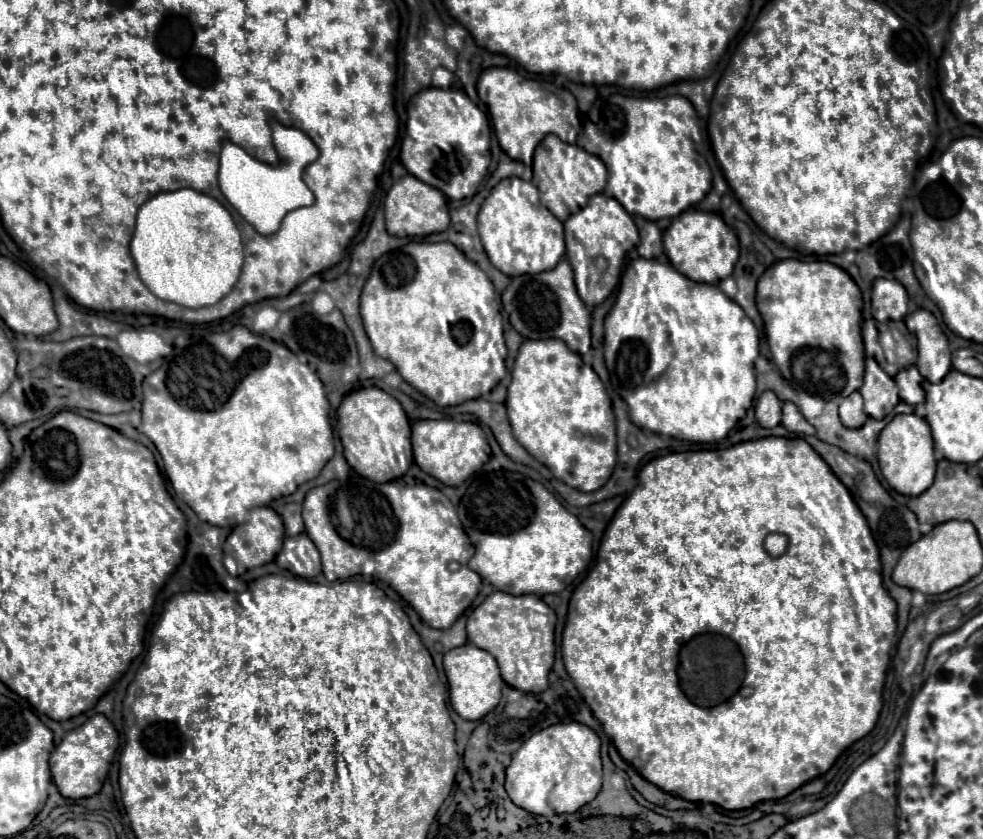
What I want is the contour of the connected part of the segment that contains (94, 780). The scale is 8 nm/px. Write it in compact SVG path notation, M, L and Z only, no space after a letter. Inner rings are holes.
M94 715L82 727L68 731L62 743L50 755L52 779L58 785L62 797L84 799L96 795L102 789L102 783L108 775L108 767L113 762L117 749L118 733L104 715Z

